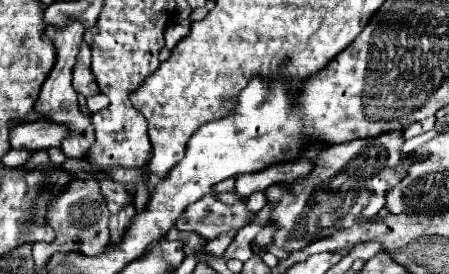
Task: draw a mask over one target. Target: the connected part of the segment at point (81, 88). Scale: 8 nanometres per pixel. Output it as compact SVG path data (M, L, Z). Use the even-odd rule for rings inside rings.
M84 41L80 46L76 65L74 65L72 83L74 83L74 91L76 91L78 95L92 97L92 95L98 95L98 93L100 93L98 83L96 83L92 71L90 71L90 47L86 45Z

